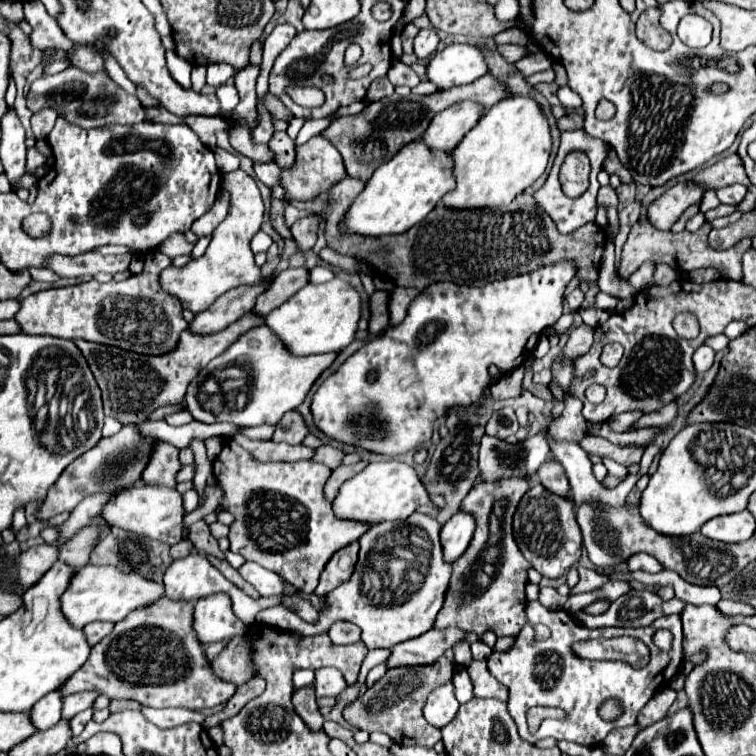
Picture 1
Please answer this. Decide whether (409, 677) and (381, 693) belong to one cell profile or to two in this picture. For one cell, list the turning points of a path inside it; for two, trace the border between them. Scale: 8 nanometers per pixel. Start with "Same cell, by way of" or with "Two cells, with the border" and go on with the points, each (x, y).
Same cell, by way of (397, 693)

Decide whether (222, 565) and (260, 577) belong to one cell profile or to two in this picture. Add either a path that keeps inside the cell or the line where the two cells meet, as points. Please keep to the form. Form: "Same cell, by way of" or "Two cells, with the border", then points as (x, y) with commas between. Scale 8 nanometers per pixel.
Two cells, with the border (239, 571), (242, 578), (244, 578), (246, 582), (249, 582), (252, 586), (254, 586), (254, 588), (258, 591), (258, 594), (260, 594), (261, 597)

